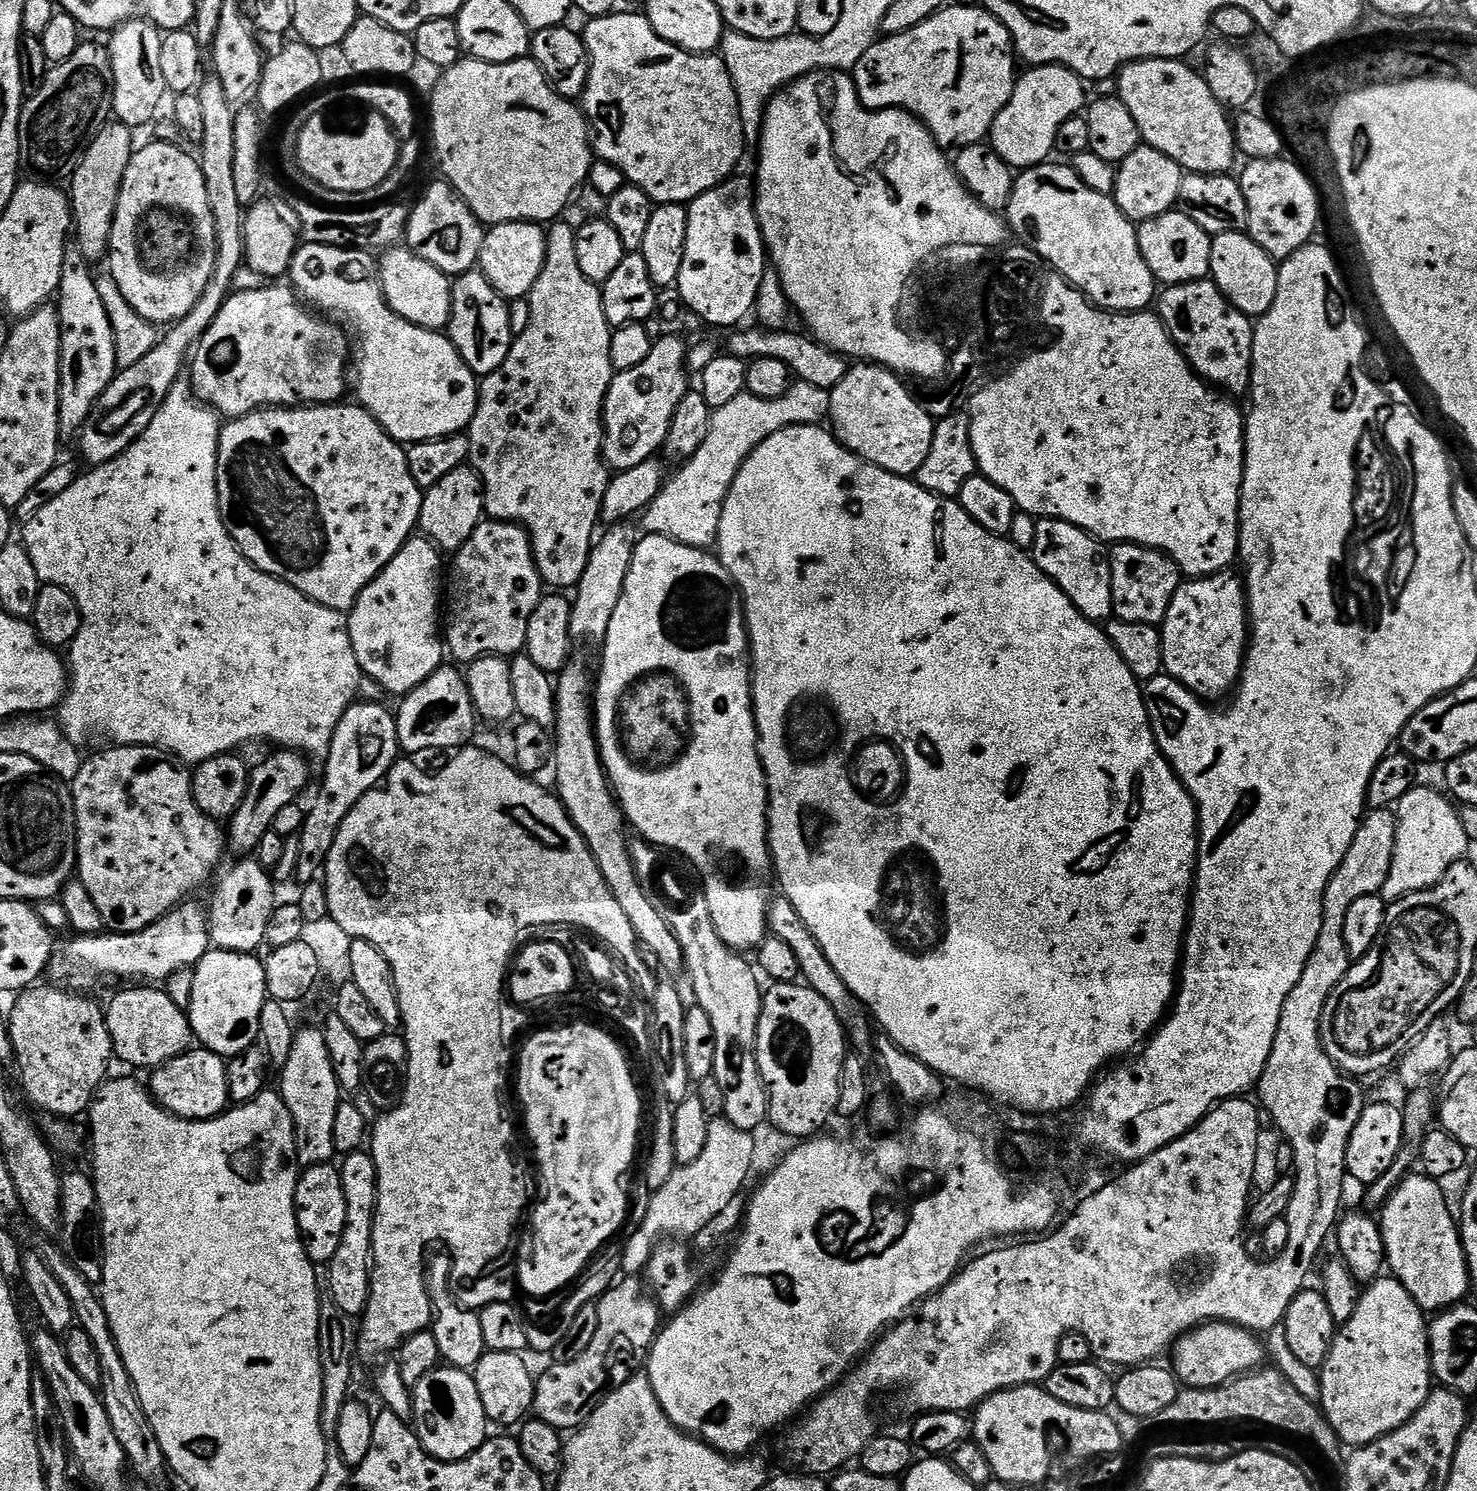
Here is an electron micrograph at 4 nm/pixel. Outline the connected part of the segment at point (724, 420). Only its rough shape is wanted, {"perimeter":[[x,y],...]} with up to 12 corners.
{"perimeter":[[747,390],[642,513],[691,548],[720,539],[738,470],[766,438],[829,419],[831,391]]}

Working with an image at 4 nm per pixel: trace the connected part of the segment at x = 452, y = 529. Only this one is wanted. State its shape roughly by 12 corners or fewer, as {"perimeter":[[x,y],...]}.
{"perimeter":[[472,467],[424,492],[418,532],[454,554],[485,516]]}

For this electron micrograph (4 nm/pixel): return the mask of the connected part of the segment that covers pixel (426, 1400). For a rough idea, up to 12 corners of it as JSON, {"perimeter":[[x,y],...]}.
{"perimeter":[[441,1366],[412,1389],[414,1431],[435,1460],[490,1436],[475,1375]]}

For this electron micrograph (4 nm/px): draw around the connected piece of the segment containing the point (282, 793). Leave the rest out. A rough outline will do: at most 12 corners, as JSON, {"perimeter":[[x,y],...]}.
{"perimeter":[[276,750],[251,769],[230,848],[255,853],[278,810],[297,803],[309,761]]}

